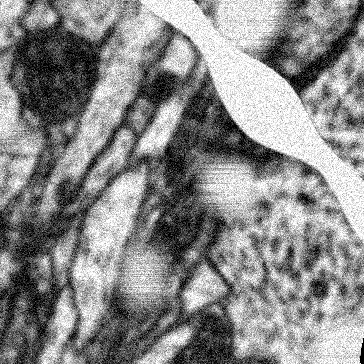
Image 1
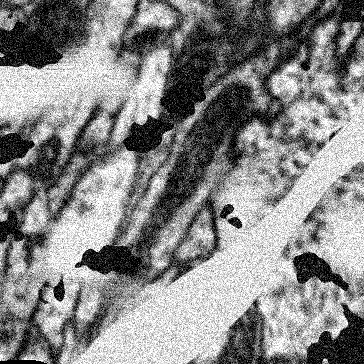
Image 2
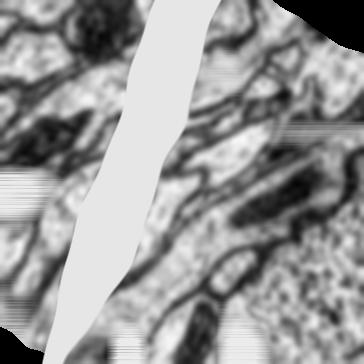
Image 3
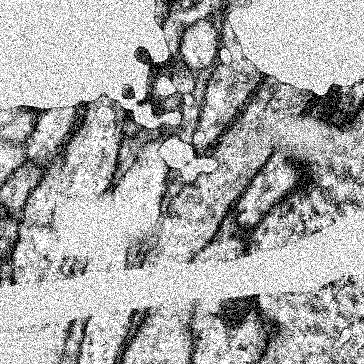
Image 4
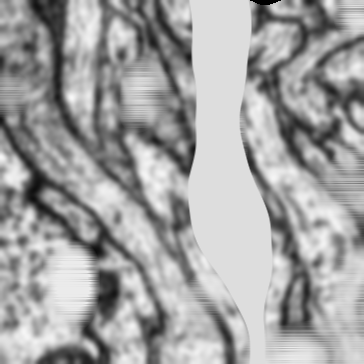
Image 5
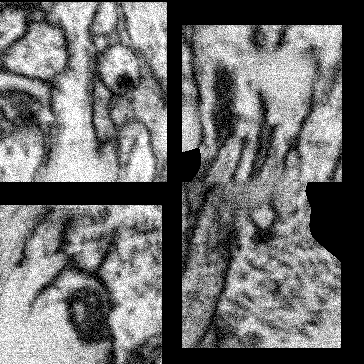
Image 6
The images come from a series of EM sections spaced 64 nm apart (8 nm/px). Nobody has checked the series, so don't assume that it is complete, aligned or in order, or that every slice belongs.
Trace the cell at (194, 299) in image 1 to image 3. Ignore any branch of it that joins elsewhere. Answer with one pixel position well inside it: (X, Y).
(229, 274)

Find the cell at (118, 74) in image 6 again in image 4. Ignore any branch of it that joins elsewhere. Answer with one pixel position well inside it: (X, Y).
(199, 46)

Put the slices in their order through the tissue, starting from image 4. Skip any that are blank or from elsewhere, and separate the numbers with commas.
4, 5, 6, 3, 2, 1

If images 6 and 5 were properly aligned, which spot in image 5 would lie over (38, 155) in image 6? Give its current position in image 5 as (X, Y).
(288, 111)

